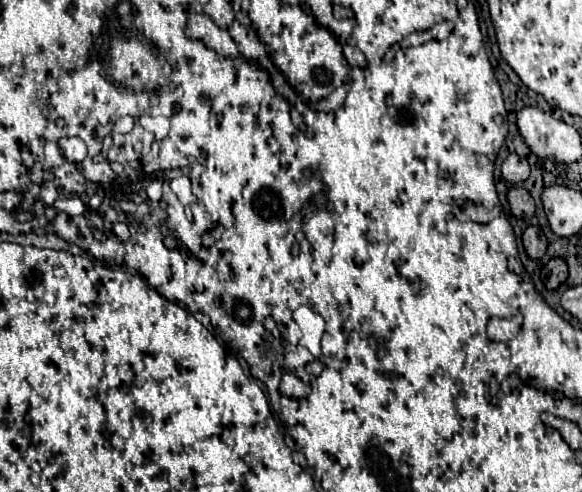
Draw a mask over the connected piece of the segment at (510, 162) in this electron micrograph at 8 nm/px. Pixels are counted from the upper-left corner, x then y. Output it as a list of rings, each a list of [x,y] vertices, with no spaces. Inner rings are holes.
[[[509,154],[501,166],[503,178],[511,184],[519,184],[523,180],[529,178],[529,164],[525,158],[517,156],[517,154]]]

